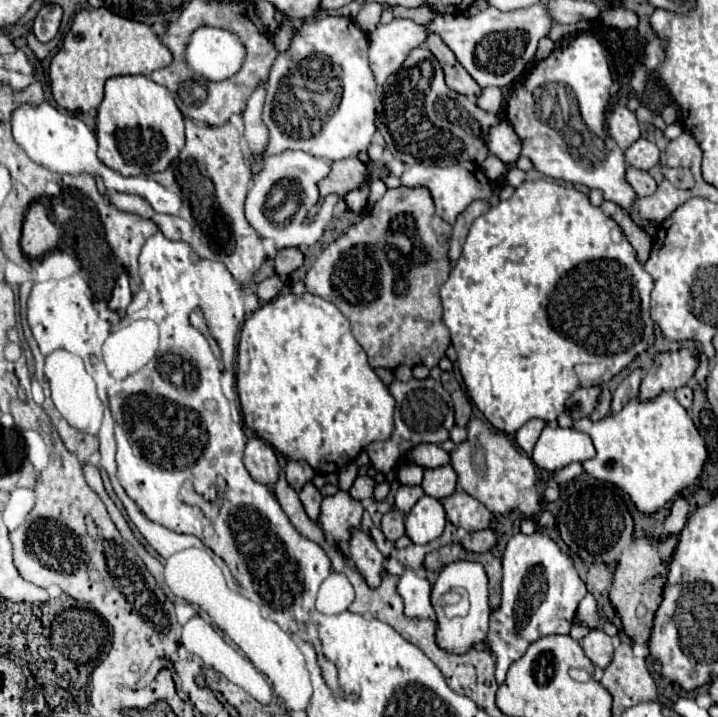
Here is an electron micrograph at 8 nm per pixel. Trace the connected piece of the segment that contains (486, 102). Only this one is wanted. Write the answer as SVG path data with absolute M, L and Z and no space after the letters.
M483 89L481 97L477 97L475 101L483 111L497 114L503 107L503 93L499 89Z

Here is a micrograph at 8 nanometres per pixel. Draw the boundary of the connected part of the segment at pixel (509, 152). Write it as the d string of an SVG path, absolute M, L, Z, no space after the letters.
M501 121L501 125L489 129L489 151L507 165L517 163L521 155L521 139L517 137L509 121Z

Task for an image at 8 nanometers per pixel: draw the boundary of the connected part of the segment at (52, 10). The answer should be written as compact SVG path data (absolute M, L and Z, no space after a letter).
M43 5L33 21L33 35L43 43L51 41L59 31L61 15L63 15L63 9L59 5Z

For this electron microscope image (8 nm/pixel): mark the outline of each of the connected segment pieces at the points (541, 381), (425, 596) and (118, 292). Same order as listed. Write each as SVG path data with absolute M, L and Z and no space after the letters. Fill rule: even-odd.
M525 181L521 187L515 189L515 193L501 201L497 207L491 207L485 215L477 217L473 221L467 241L463 245L463 253L451 271L447 283L441 287L441 301L443 301L443 321L451 333L453 347L457 351L457 363L463 377L463 383L467 387L467 393L471 401L477 405L477 409L485 415L485 419L501 433L513 435L521 425L525 425L531 419L543 419L545 423L557 421L557 417L563 413L565 399L577 389L577 387L589 387L589 385L601 385L609 379L609 375L617 375L623 369L627 369L633 359L649 349L655 341L655 321L651 317L649 307L649 293L653 289L653 279L647 275L643 265L637 261L635 249L629 245L627 237L621 233L621 227L607 217L599 207L591 205L589 195L575 189L575 187L563 187L551 181ZM575 365L609 365L609 375L601 379L587 379L581 381L575 373Z
M407 569L401 575L401 579L397 583L397 593L403 597L407 617L417 617L417 619L435 617L431 601L429 601L431 583L425 577L421 577L417 571Z
M123 273L117 279L117 285L113 289L113 295L109 299L109 309L125 309L131 303L131 289L129 289L129 278Z

